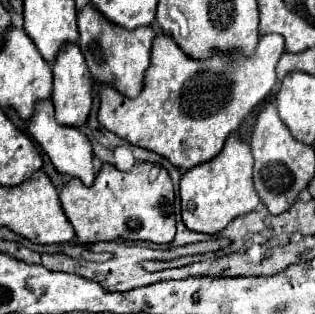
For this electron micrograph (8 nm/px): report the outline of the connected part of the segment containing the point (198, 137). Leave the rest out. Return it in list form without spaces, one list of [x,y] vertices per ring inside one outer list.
[[[160,32],[152,44],[152,62],[146,70],[142,94],[128,98],[104,84],[100,90],[98,120],[130,144],[168,158],[180,170],[190,170],[212,160],[222,150],[228,134],[270,94],[276,84],[274,68],[282,54],[284,38],[268,34],[260,36],[252,58],[214,54],[206,60],[192,60],[170,36]]]

